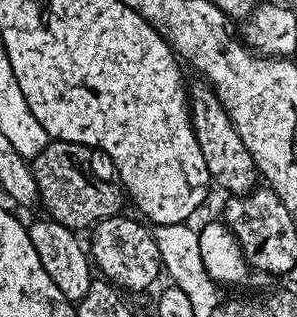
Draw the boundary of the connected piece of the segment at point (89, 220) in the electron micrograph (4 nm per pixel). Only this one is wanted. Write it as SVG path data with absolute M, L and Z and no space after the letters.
M49 140L48 146L31 158L34 183L38 183L39 204L51 220L73 231L91 230L102 219L110 219L126 205L126 194L114 163L103 153L73 141Z

